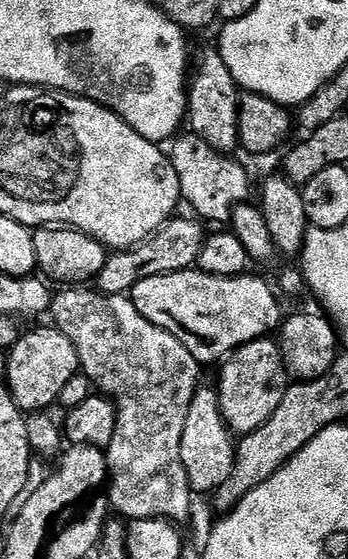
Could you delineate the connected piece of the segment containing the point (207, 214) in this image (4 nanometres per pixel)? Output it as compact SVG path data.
M193 134L181 135L170 148L168 157L174 169L177 180L180 181L182 199L190 204L192 211L199 219L210 222L227 223L235 206L249 201L250 178L245 168L236 159L219 153L210 144Z

